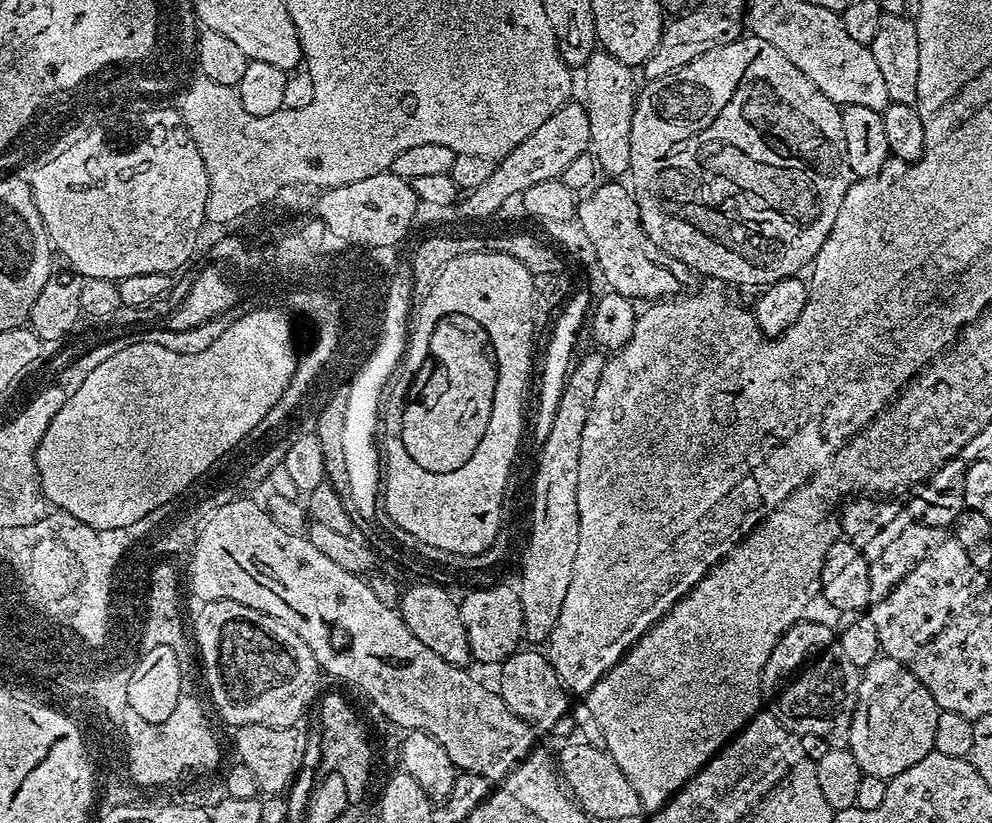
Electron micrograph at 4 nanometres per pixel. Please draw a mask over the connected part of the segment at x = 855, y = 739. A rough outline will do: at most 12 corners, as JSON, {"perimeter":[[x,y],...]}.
{"perimeter":[[902,662],[861,671],[848,748],[890,781],[934,751],[940,712]]}

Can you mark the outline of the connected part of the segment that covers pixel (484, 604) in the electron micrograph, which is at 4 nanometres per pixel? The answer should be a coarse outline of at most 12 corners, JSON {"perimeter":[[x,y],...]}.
{"perimeter":[[476,588],[459,601],[472,659],[503,664],[524,640],[520,593]]}

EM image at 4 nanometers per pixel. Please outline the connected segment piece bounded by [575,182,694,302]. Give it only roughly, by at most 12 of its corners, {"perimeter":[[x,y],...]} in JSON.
{"perimeter":[[600,182],[575,219],[611,291],[675,297],[693,273],[644,232],[636,197]]}

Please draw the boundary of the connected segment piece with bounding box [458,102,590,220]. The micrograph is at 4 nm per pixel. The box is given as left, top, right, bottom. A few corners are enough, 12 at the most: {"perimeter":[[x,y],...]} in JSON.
{"perimeter":[[563,104],[459,201],[472,220],[589,151],[590,118]]}

